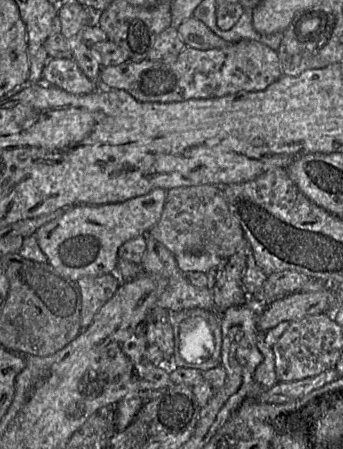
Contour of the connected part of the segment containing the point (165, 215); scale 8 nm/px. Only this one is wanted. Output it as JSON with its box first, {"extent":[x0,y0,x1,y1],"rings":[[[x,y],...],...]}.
{"extent":[146,185,251,265],"rings":[[[215,185],[187,186],[187,187],[178,187],[178,188],[173,188],[173,189],[167,190],[166,201],[165,201],[165,205],[164,205],[164,209],[161,214],[161,217],[160,217],[159,221],[148,231],[148,233],[146,234],[146,237],[151,237],[151,238],[155,239],[156,241],[162,243],[173,254],[186,253],[186,252],[197,254],[197,253],[206,252],[206,253],[215,254],[220,259],[227,259],[239,251],[244,251],[245,254],[247,255],[247,265],[248,265],[248,258],[251,257],[251,250],[249,247],[249,243],[244,235],[242,227],[240,226],[239,222],[234,217],[234,215],[231,213],[231,211],[228,207],[228,204],[224,198],[222,190],[223,190],[223,187],[218,187]]]}

